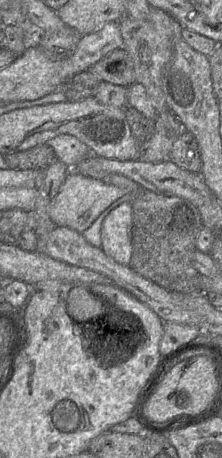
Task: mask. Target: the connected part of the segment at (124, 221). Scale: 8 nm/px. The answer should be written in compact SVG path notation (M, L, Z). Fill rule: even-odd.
M123 202L110 211L101 228L101 248L123 265L130 265L132 258L132 211L132 203Z

